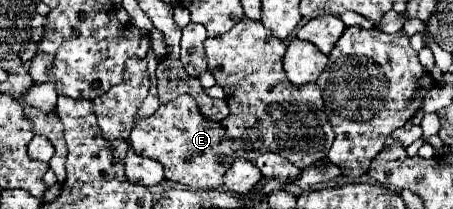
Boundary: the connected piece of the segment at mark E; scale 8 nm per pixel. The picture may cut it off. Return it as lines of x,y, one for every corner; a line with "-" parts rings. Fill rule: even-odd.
243,18
239,20
227,34
207,38
205,40
205,52
209,60
209,72
215,76
217,84
227,92
229,100
229,116
221,122
205,120
203,114
199,114
195,99
189,94
182,94
175,100
161,104
159,110
135,122
129,142
137,154
149,156
163,164
165,178
173,182
181,182
187,186
193,186
195,190
207,190
217,188
223,184
223,174
231,168
231,162
235,158
247,158
255,160
263,152
279,152
285,160
293,162
297,168
309,168
315,166
319,160
327,156
327,150
333,144
333,130
327,122
327,116
323,112
323,98
319,94
317,84
303,84
295,86
287,80
281,60
287,50
287,44
279,38
275,38
267,28
263,28
261,22

